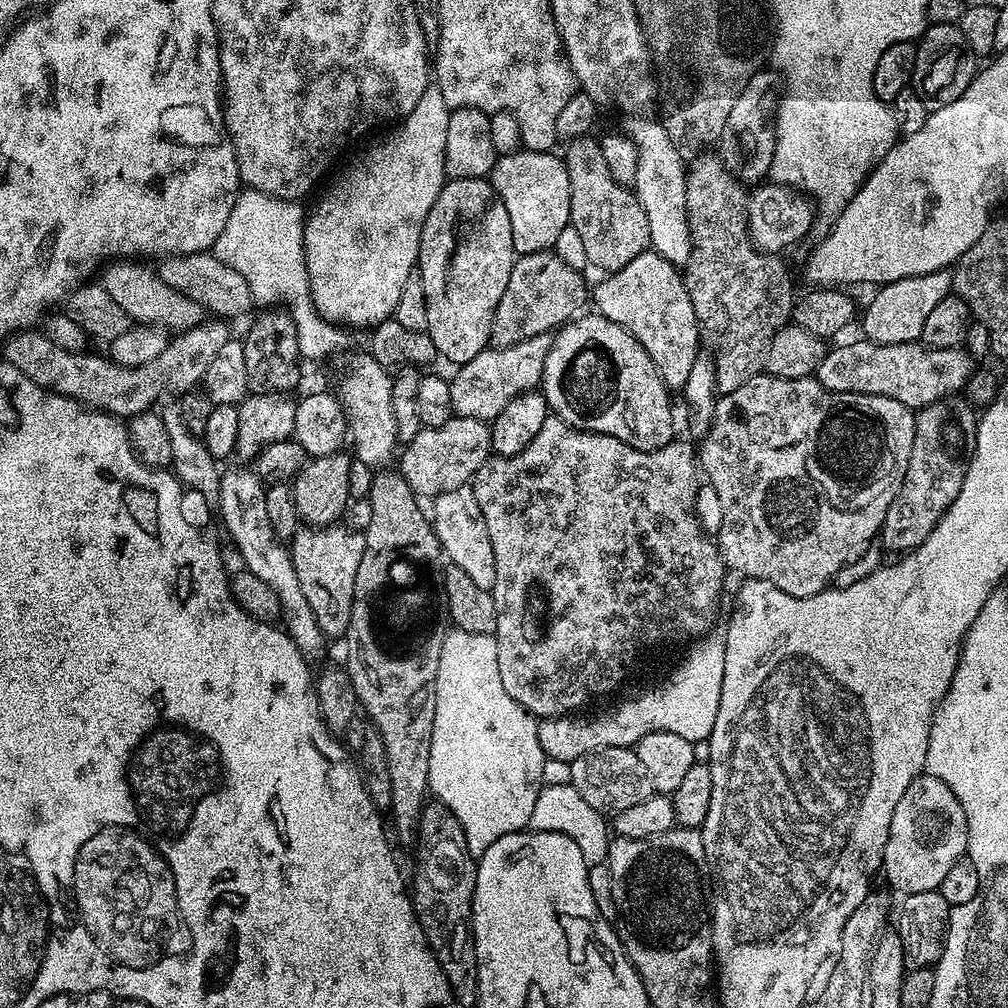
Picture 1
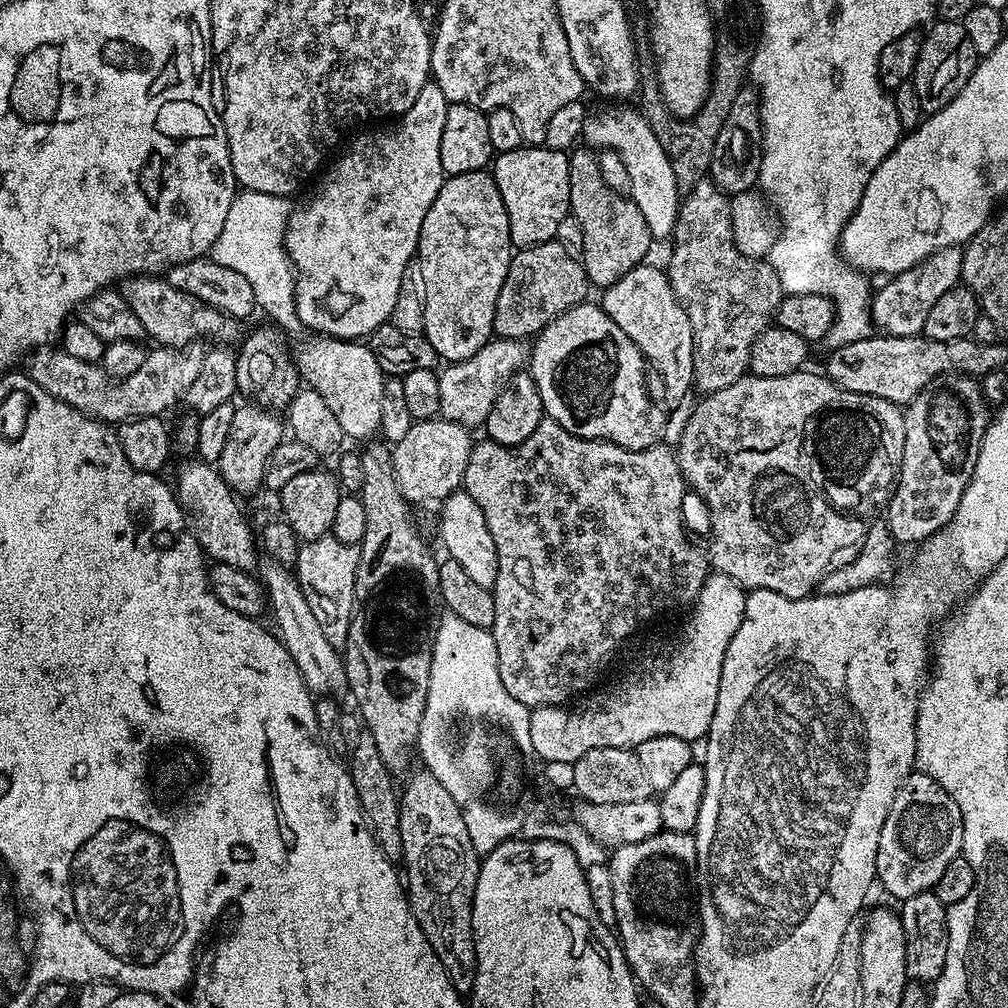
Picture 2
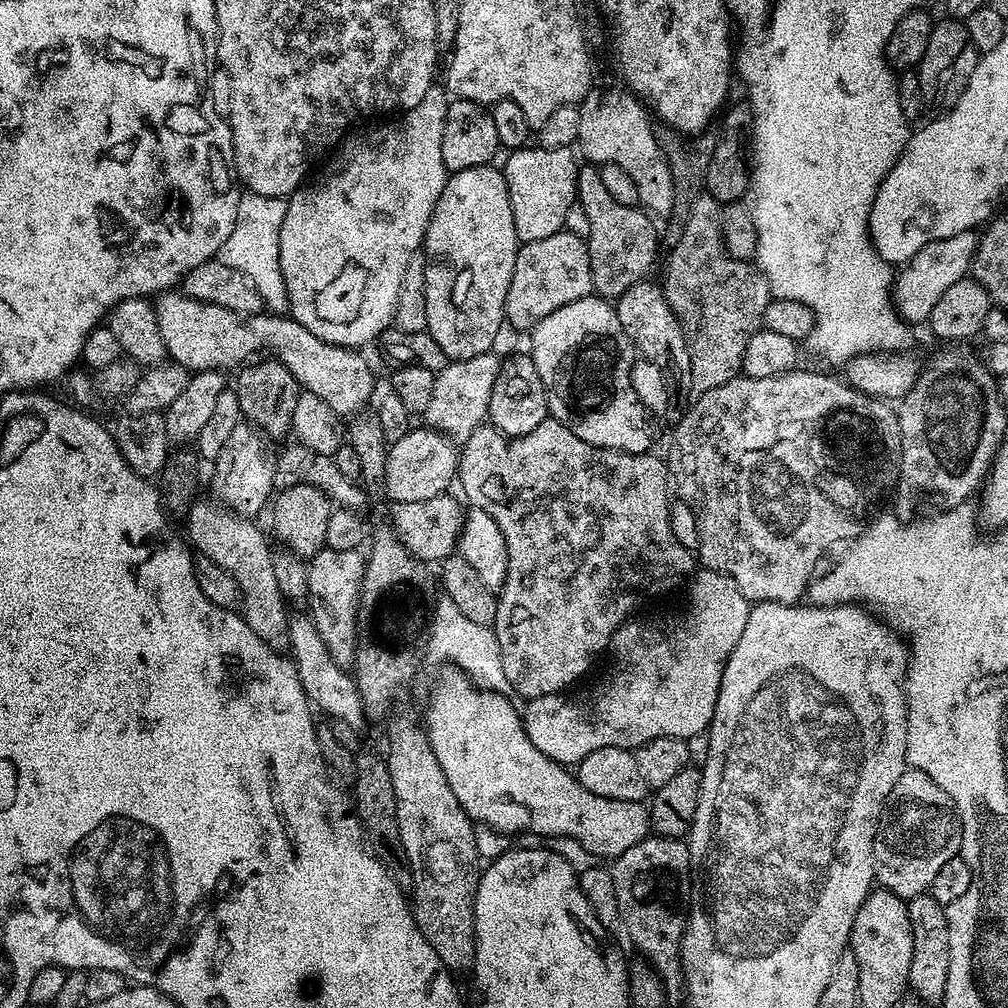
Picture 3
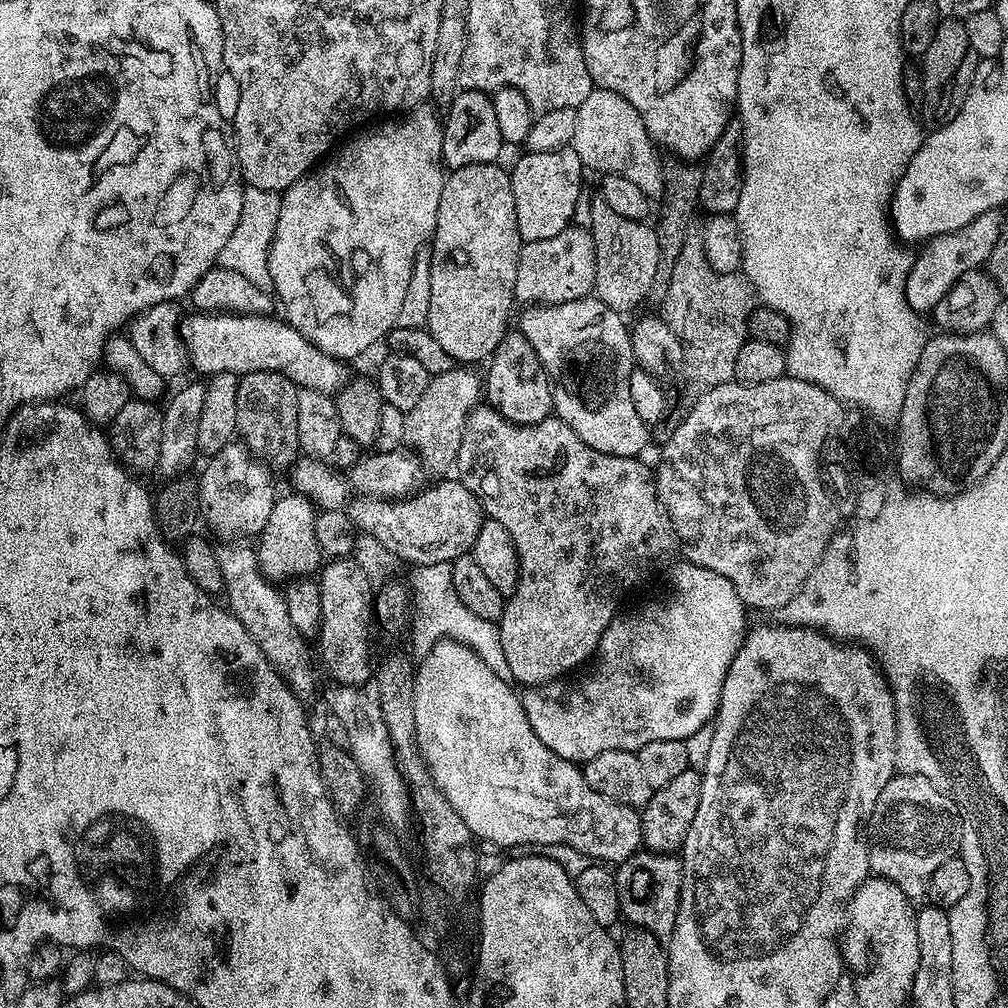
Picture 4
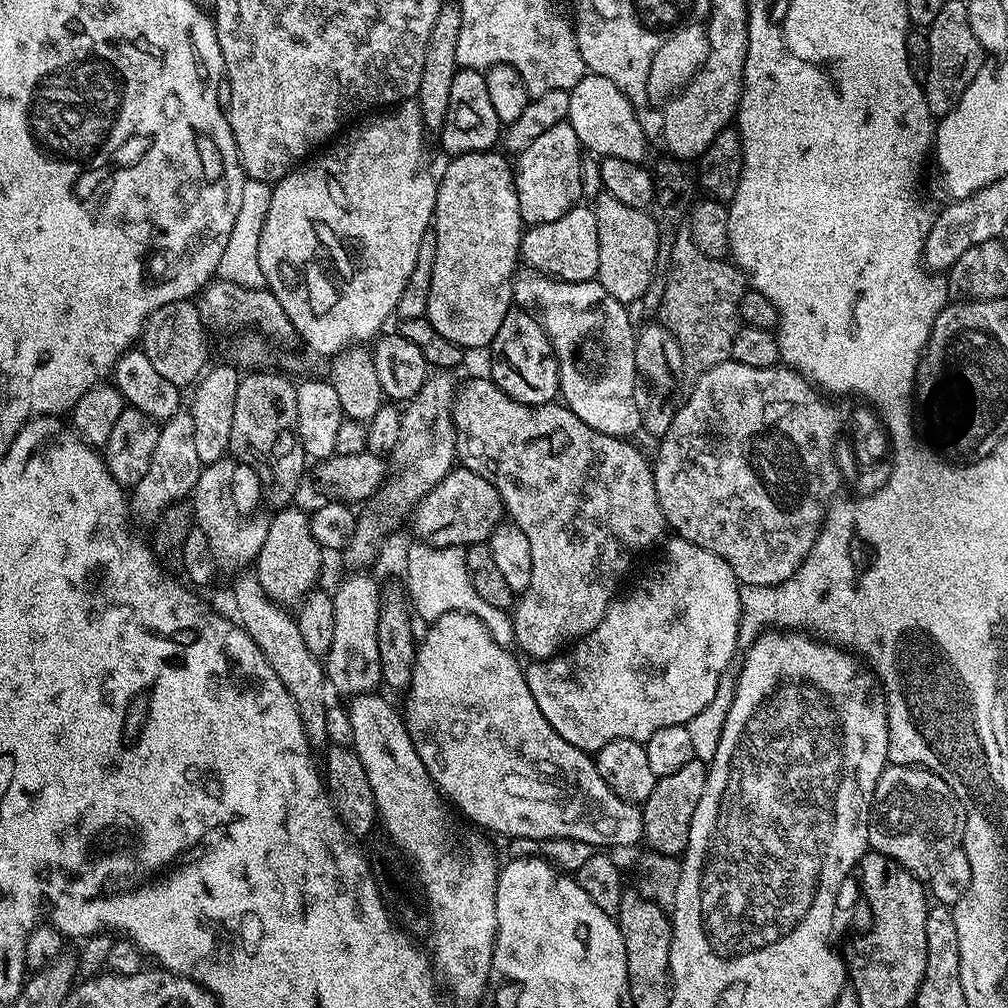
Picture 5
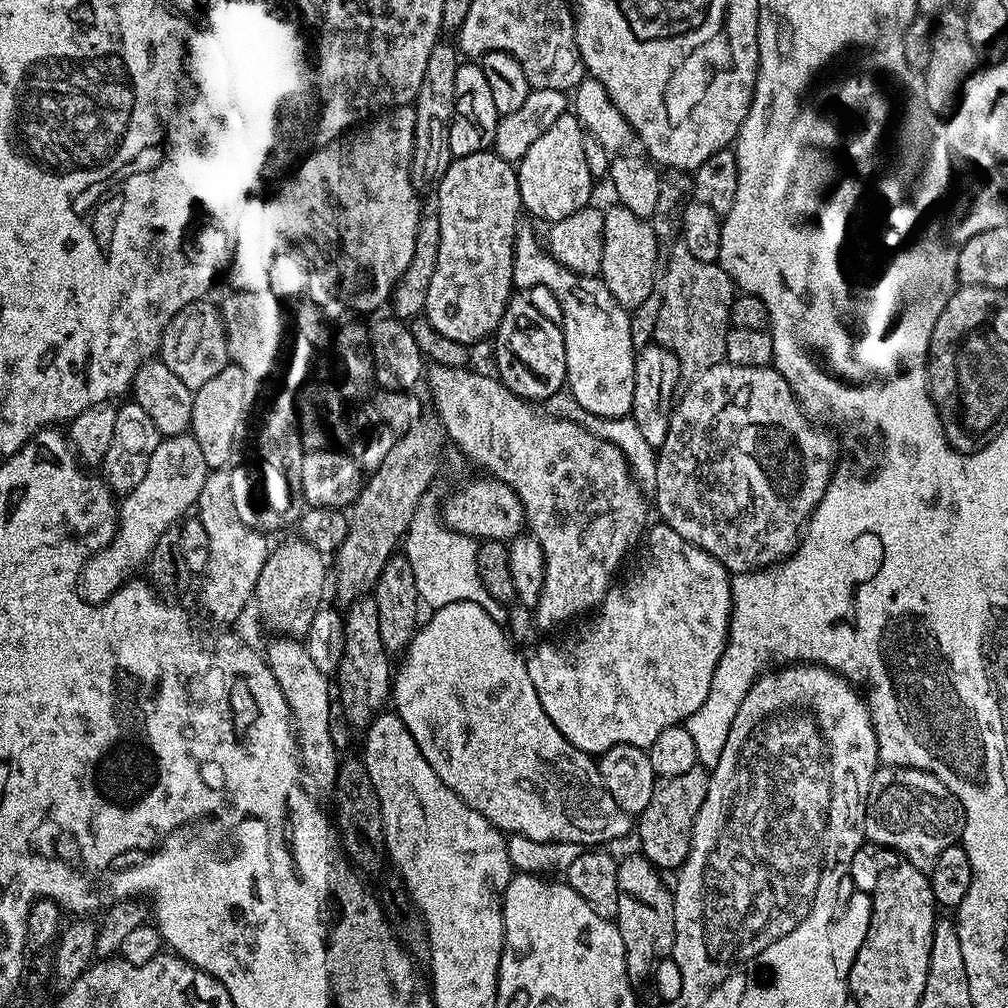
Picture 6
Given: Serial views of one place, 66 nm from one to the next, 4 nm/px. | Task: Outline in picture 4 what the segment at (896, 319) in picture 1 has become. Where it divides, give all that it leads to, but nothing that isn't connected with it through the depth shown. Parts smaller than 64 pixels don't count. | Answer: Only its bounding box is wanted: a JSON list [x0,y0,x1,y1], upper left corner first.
[904,210,1002,314]

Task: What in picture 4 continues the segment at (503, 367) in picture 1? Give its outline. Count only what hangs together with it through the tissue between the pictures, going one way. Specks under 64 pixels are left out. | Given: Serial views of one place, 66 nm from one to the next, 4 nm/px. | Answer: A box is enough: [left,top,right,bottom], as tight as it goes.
[405,366,482,468]

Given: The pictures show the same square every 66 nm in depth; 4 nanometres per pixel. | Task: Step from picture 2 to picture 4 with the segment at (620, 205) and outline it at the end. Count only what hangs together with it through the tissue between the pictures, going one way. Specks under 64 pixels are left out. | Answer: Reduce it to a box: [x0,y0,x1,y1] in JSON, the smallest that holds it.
[590,194,658,310]

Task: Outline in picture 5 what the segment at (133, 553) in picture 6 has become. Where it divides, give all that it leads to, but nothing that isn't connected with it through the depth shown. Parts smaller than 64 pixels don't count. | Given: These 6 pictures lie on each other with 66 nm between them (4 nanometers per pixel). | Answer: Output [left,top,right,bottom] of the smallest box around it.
[130,410,201,522]

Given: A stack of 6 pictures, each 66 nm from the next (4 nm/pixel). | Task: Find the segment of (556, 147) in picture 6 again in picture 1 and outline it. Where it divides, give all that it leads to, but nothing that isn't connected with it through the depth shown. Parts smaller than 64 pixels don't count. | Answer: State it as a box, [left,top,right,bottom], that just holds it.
[490,150,570,256]

